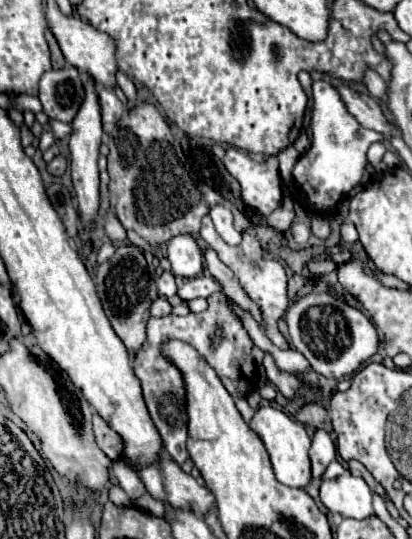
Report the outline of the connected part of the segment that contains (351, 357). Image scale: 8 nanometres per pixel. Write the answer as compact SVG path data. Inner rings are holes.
M328 292L308 294L294 302L286 312L286 322L296 350L310 362L312 370L326 378L352 376L378 350L378 334L372 322L358 308L336 300Z

